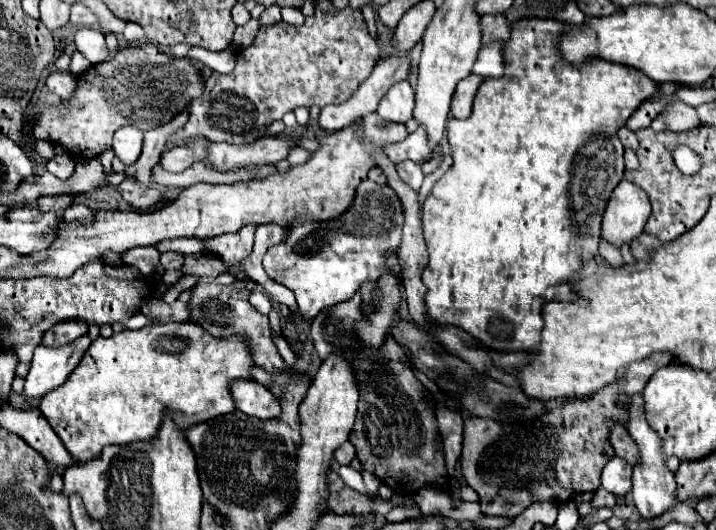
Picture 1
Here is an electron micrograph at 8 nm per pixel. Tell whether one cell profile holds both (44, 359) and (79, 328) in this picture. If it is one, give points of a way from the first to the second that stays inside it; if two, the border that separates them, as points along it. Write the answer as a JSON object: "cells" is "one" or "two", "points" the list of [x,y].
{"cells":"two","points":[[42,345],[48,346],[49,348],[60,348],[70,346],[71,344],[74,344],[74,341],[78,340],[81,336],[87,335]]}

